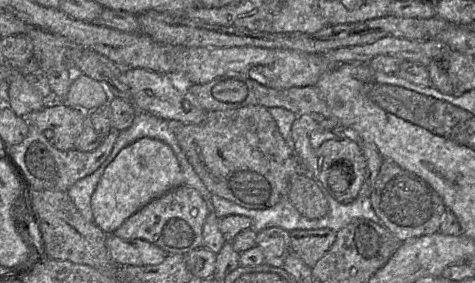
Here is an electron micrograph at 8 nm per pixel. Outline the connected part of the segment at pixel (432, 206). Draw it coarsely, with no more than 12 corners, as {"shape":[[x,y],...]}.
{"shape":[[384,158],[370,199],[400,242],[447,211],[424,179]]}

